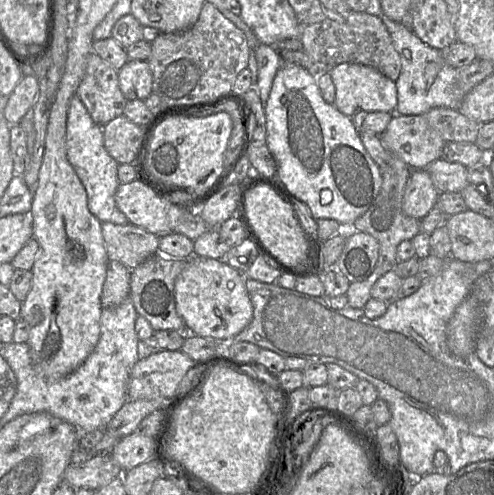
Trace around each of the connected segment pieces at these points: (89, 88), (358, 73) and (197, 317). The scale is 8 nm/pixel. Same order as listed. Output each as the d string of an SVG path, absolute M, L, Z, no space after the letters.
M95 52L89 56L76 94L93 121L100 126L122 115L128 102L119 86L118 70Z
M342 63L330 71L335 86L335 107L344 115L353 117L358 111L383 111L395 113L397 106L397 88L377 69L362 64Z
M192 256L175 281L174 297L176 311L185 323L185 333L228 343L253 319L245 275L224 260Z

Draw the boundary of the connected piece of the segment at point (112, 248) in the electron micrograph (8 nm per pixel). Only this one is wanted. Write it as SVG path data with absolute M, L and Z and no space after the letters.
M101 223L109 260L119 261L133 270L158 253L160 237L130 223Z

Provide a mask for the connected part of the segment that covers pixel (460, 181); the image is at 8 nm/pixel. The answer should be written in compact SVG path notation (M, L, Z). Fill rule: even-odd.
M438 159L429 164L425 170L440 193L461 192L469 185L467 167L460 163Z

